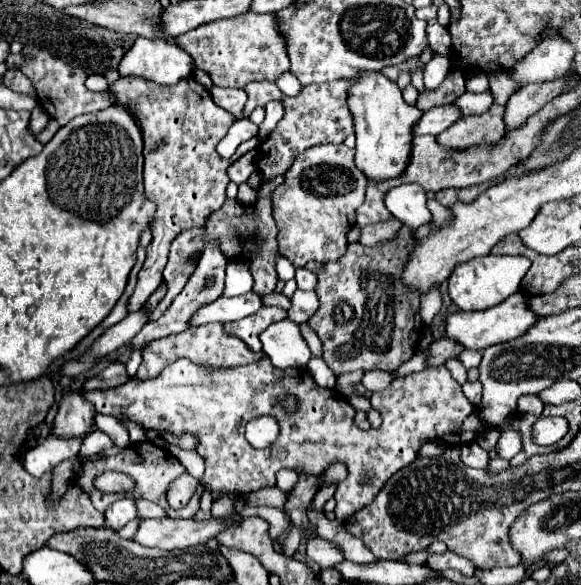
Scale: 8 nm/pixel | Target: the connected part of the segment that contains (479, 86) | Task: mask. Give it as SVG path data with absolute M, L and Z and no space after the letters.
M476 72L466 80L466 90L468 92L484 92L488 90L488 78L484 72Z

